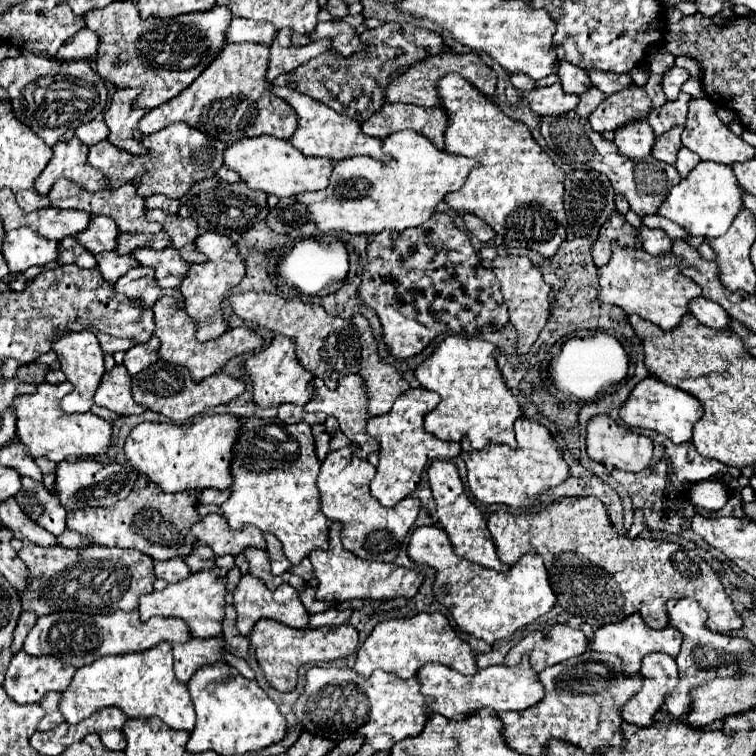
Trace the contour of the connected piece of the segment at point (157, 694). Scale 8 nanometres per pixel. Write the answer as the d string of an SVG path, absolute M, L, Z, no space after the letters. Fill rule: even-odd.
M159 643L149 653L127 653L127 657L99 657L91 665L81 667L61 693L59 711L67 723L75 725L101 707L117 707L129 719L159 717L167 727L191 733L195 727L195 711L187 687L175 679L171 645Z

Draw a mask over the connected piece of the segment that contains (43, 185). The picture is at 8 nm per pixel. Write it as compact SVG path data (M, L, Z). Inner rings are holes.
M73 137L67 143L63 141L55 143L51 161L41 171L41 175L35 179L37 195L47 195L53 183L63 177L77 183L83 191L89 191L89 193L101 191L103 187L107 189L109 183L103 177L103 173L99 173L87 163L87 151L89 147L83 145L77 137Z

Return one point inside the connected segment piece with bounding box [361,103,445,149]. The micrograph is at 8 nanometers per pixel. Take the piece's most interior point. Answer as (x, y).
(392, 117)

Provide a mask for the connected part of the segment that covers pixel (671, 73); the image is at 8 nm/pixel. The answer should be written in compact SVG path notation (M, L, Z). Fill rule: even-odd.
M671 67L671 69L667 69L663 73L663 77L661 77L661 89L663 89L663 93L667 95L669 101L675 101L677 99L679 91L681 91L681 85L683 85L683 81L687 77L689 77L687 71L685 69L679 69L679 67Z

